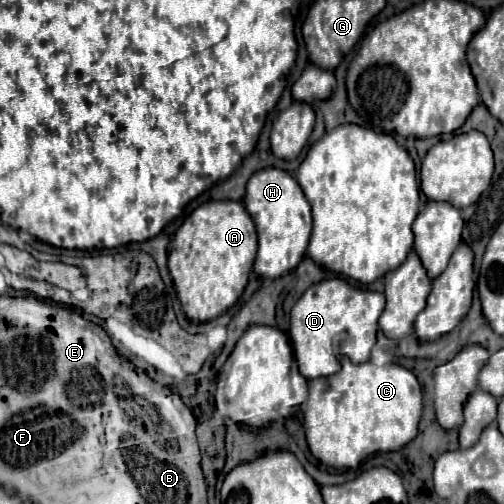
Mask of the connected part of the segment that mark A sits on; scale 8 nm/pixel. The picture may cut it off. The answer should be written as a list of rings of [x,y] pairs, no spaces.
[[[207,201],[177,229],[169,251],[169,273],[191,321],[203,323],[225,313],[243,293],[257,251],[257,231],[241,201]]]

